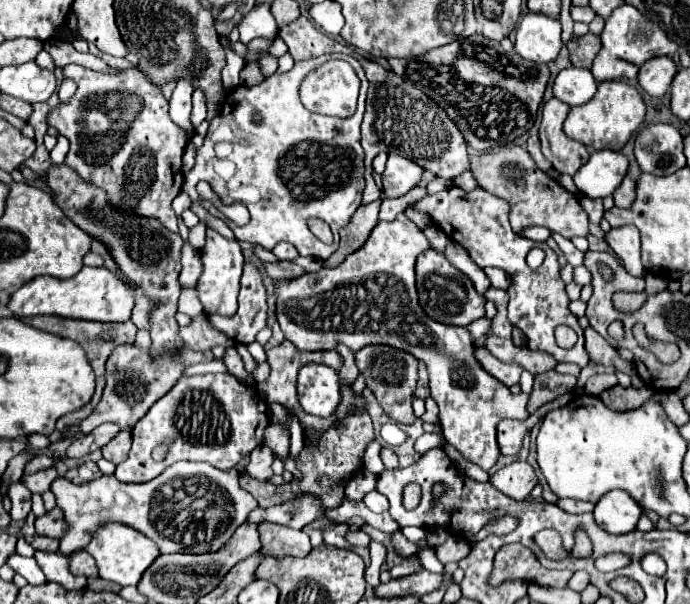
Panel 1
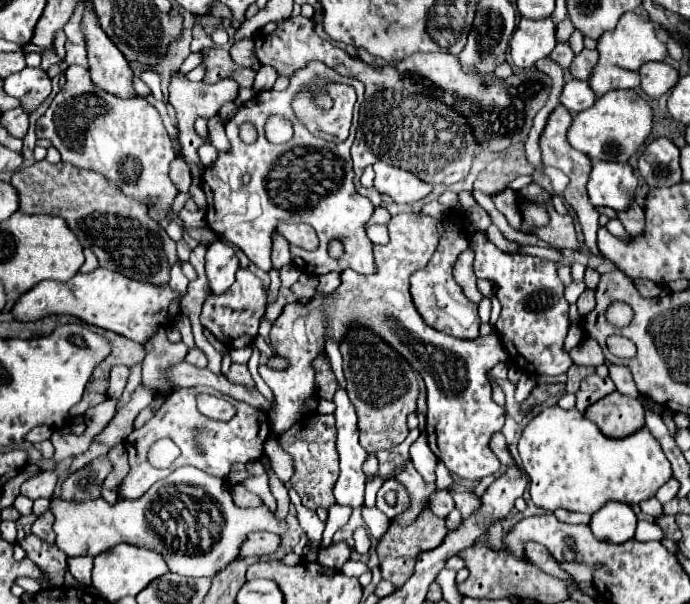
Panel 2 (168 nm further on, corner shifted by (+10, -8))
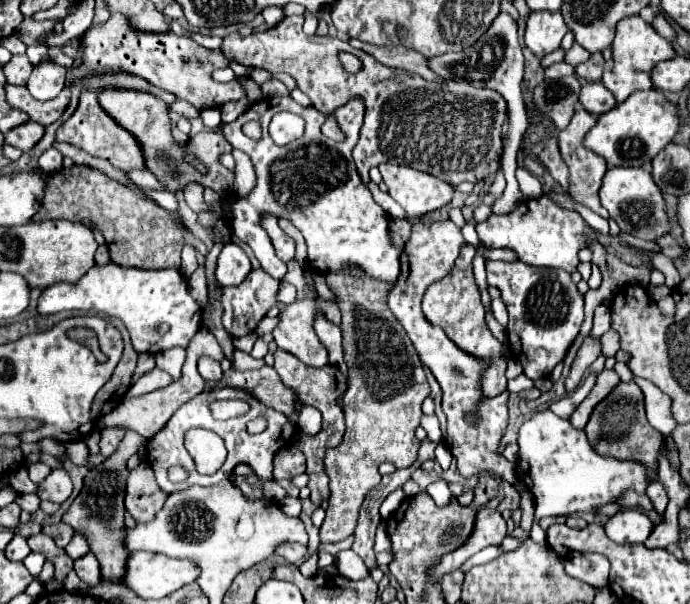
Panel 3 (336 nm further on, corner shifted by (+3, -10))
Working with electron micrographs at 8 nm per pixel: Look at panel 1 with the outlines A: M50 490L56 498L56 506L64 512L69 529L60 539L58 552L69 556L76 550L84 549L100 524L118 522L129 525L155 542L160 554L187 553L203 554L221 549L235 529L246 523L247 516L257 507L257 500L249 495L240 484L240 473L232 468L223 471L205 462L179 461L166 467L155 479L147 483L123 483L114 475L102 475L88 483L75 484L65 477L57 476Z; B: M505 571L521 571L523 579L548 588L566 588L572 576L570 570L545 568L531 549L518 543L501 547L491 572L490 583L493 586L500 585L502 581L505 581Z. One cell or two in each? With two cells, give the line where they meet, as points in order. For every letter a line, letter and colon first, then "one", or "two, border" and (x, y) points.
A: one
B: one

